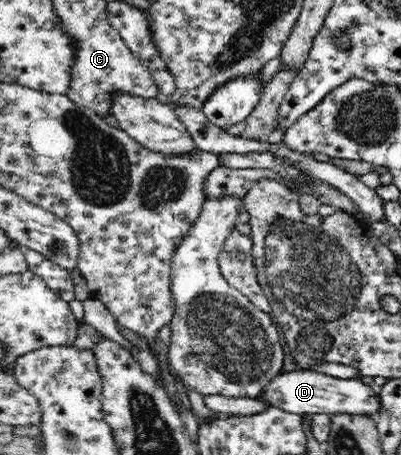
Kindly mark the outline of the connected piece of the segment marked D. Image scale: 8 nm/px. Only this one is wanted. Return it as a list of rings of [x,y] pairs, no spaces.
[[[300,369],[283,372],[273,379],[268,389],[260,396],[267,405],[284,409],[296,415],[369,415],[374,417],[384,410],[380,395],[375,394],[369,384],[361,379],[335,379],[323,373]]]

